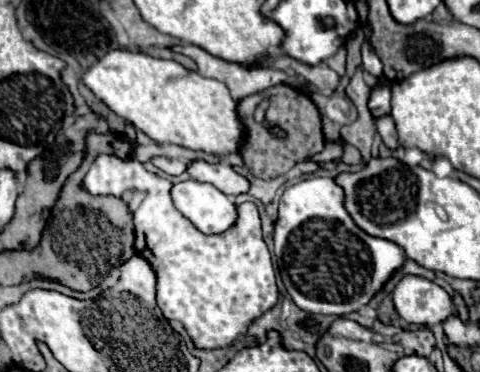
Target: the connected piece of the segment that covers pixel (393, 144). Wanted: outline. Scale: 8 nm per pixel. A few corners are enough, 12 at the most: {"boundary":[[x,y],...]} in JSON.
{"boundary":[[373,116],[379,136],[395,150],[397,132],[393,118]]}

